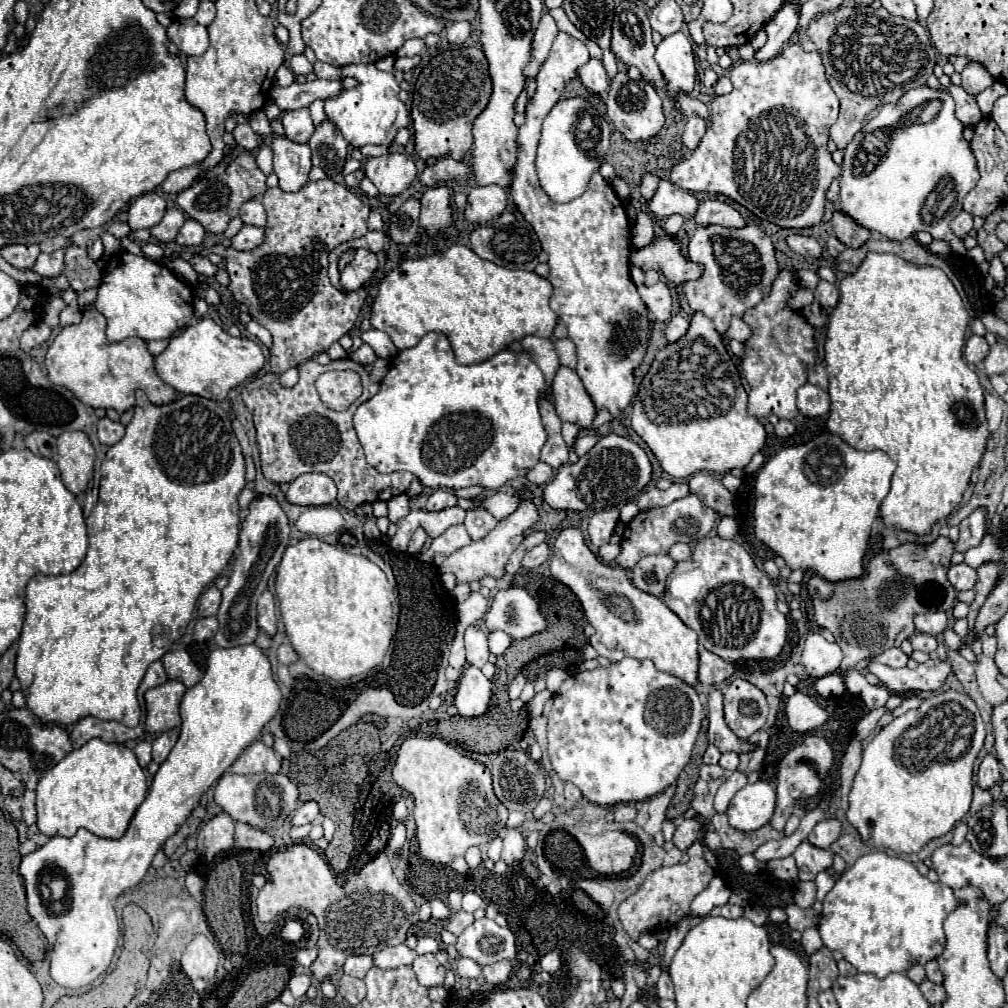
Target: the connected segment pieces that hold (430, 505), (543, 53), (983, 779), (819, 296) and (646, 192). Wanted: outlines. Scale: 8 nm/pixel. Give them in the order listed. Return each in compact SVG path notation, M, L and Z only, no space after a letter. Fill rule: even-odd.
M435 490L429 500L427 500L427 510L443 510L443 508L449 508L449 506L455 506L457 504L457 498L453 492L449 490Z
M545 12L543 18L541 18L541 24L535 32L535 38L533 38L533 60L529 62L529 68L525 68L525 74L527 78L533 78L539 70L539 66L545 62L547 54L549 54L549 48L557 36L557 24L555 20Z
M993 754L985 756L981 766L979 766L979 772L977 772L977 784L981 788L991 788L991 786L995 786L999 782L999 778L1001 778L999 760Z
M821 280L819 286L815 288L815 302L821 304L823 308L827 308L827 310L835 308L837 302L839 302L839 288L835 284L831 284L831 282Z
M643 174L643 178L641 178L641 184L639 184L641 196L643 196L643 198L649 198L649 196L653 196L653 192L657 190L657 184L659 184L659 178L657 178L655 174Z

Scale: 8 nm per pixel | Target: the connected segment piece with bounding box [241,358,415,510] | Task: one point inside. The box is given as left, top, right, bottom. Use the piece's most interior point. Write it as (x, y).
(295, 434)

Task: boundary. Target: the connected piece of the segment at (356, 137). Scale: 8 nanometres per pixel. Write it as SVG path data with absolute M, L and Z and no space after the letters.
M349 64L343 66L343 76L353 76L359 86L351 90L341 90L335 98L325 100L325 114L329 122L333 122L345 140L361 148L365 144L379 144L379 146L389 146L397 134L399 128L409 126L409 112L405 104L397 98L399 94L399 84L393 78L393 74L379 70L375 64Z

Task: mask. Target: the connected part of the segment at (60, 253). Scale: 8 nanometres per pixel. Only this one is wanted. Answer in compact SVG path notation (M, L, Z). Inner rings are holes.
M55 250L55 252L51 252L51 254L39 254L37 264L33 266L33 270L35 270L37 274L49 276L49 278L61 276L61 274L63 274L63 268L65 268L63 256L65 256L65 250Z

